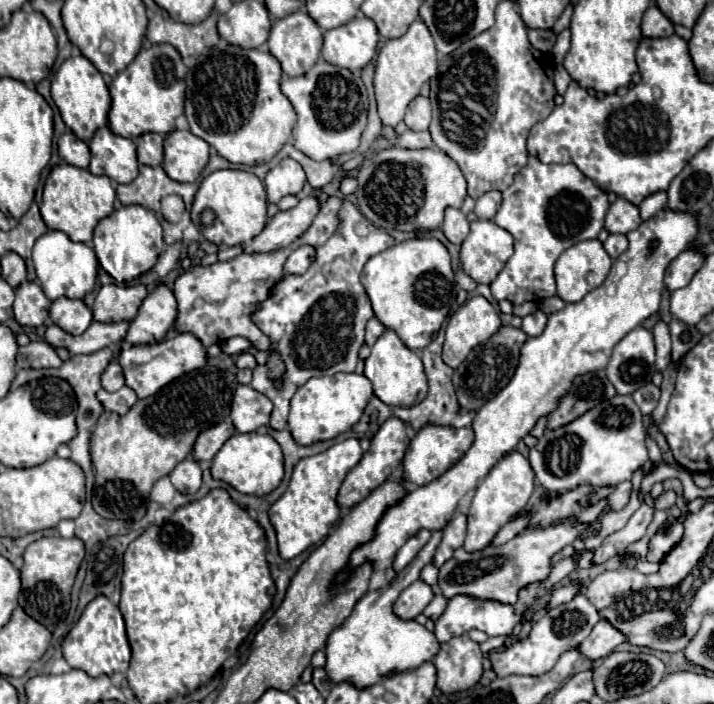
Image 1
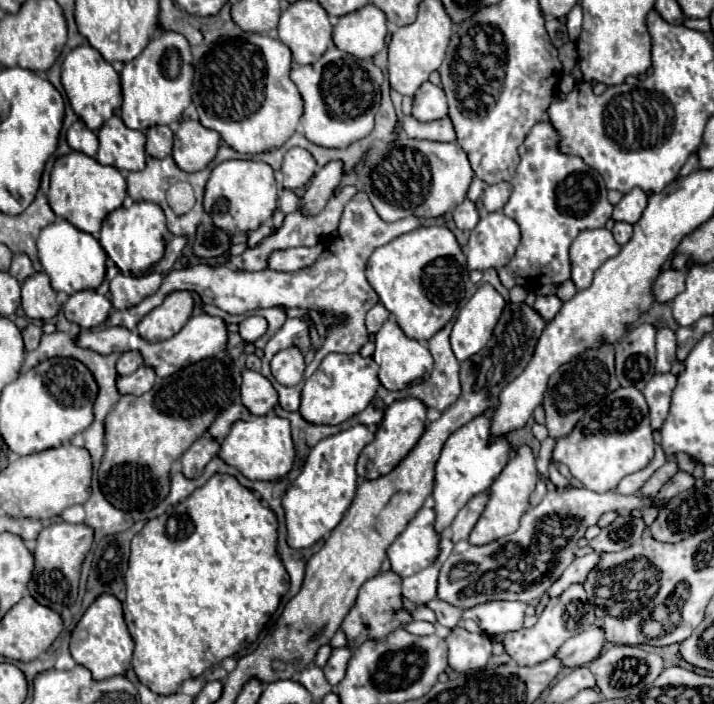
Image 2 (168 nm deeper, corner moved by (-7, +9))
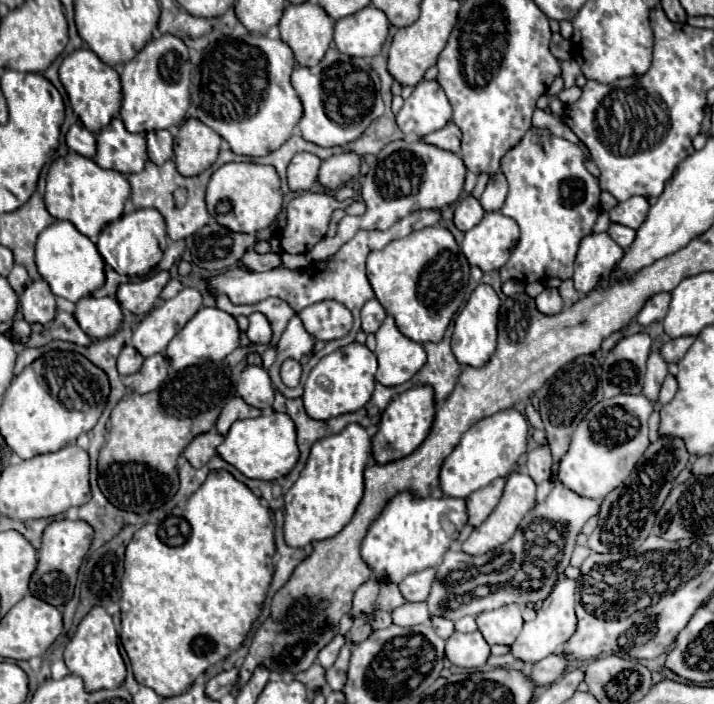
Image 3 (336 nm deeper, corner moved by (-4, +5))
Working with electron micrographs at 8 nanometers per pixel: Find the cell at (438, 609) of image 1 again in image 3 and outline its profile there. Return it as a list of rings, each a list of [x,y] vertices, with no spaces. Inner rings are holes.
[[[432,617],[432,627],[434,627],[436,635],[442,639],[448,639],[454,633],[454,621],[450,621],[446,617]]]

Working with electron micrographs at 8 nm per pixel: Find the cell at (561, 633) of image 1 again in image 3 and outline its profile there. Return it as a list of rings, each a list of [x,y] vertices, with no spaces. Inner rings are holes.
[[[558,579],[558,583],[554,585],[554,591],[544,599],[538,617],[530,623],[524,623],[522,633],[518,635],[518,639],[512,645],[512,655],[516,659],[520,659],[526,665],[534,665],[540,659],[544,659],[546,655],[554,653],[556,649],[560,649],[562,645],[568,643],[568,639],[576,633],[578,627],[578,617],[574,611],[574,595],[576,595],[576,581],[572,579]]]

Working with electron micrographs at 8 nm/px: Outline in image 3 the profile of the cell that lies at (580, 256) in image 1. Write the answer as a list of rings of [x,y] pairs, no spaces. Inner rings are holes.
[[[608,233],[586,235],[578,245],[574,261],[572,281],[576,285],[576,291],[590,293],[592,289],[596,289],[600,277],[610,275],[622,255],[624,249],[618,247],[618,243],[614,243]]]

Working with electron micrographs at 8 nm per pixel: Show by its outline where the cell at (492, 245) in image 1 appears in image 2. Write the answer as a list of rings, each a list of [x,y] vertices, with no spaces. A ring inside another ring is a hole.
[[[503,211],[487,213],[469,235],[467,265],[469,269],[501,269],[515,255],[521,241],[521,229]]]

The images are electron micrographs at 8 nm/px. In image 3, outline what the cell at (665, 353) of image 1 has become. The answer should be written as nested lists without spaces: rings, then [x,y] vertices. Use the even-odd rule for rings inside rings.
[[[652,351],[648,357],[648,373],[646,373],[646,383],[644,383],[644,395],[650,401],[656,401],[660,393],[660,385],[668,375],[668,363],[660,355],[660,351]]]

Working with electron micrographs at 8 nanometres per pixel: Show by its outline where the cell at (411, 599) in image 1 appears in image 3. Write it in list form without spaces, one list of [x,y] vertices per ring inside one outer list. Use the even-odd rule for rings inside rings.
[[[426,569],[414,575],[408,575],[402,583],[400,583],[400,593],[406,601],[426,601],[428,593],[430,593],[430,585],[434,581],[434,569]]]

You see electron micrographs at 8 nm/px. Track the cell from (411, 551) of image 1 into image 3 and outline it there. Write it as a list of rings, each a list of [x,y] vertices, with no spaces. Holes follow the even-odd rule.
[[[408,491],[398,493],[372,523],[366,539],[362,541],[362,559],[382,581],[400,583],[404,577],[428,567],[438,567],[448,547],[456,541],[460,529],[466,525],[464,499],[426,497],[414,499]]]

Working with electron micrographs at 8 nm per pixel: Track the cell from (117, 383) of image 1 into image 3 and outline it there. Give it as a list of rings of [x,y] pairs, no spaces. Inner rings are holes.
[[[126,345],[122,351],[120,351],[120,357],[118,357],[118,373],[124,377],[124,375],[132,375],[136,373],[144,363],[144,357],[138,355],[138,351],[130,345]]]

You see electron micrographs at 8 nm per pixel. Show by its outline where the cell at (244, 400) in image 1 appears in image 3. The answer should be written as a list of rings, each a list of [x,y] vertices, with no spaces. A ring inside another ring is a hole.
[[[246,367],[238,381],[238,395],[252,407],[268,409],[274,403],[274,387],[266,369],[262,367]]]

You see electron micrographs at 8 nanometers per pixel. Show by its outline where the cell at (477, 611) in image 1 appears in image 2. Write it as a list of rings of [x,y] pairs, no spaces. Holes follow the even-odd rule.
[[[493,601],[471,607],[463,619],[473,619],[487,635],[505,635],[523,627],[527,605],[521,601]]]

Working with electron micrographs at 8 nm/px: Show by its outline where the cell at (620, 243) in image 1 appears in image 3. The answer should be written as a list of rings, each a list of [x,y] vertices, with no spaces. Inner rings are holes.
[[[612,223],[610,229],[608,229],[608,235],[622,247],[622,249],[628,249],[636,237],[636,231],[630,229],[630,227],[624,227],[624,225],[618,225],[618,223]]]

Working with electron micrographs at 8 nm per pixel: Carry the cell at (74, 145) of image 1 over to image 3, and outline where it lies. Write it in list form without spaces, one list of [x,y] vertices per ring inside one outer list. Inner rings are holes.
[[[74,123],[70,127],[70,131],[66,133],[66,145],[68,145],[70,151],[76,151],[78,155],[84,155],[84,157],[90,157],[90,159],[96,155],[96,139],[80,123]]]

